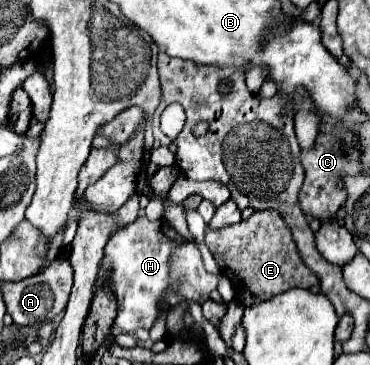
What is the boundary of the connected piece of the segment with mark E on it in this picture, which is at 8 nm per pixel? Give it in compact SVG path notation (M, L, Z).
M262 210L254 212L248 220L222 230L206 230L206 246L218 262L220 270L230 278L234 286L234 300L242 306L252 306L264 302L288 288L312 288L318 284L318 276L302 264L292 232L280 212Z

